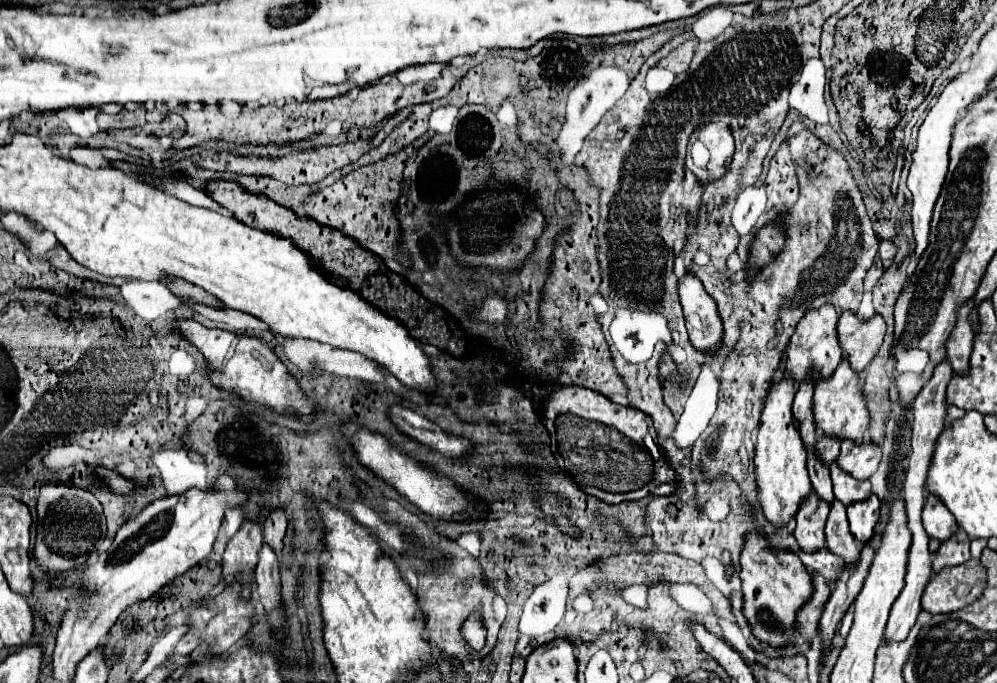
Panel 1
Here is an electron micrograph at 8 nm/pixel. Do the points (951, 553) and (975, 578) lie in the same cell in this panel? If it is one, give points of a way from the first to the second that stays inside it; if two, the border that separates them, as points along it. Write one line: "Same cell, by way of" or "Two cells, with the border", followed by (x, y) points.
Two cells, with the border (934, 573), (939, 573), (939, 571), (941, 571), (943, 567), (954, 567), (957, 565), (968, 563), (972, 558)

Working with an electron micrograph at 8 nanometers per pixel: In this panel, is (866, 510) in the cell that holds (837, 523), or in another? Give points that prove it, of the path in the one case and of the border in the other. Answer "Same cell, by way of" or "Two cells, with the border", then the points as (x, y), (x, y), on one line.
Two cells, with the border (846, 508), (847, 519), (849, 522), (849, 531), (851, 531), (853, 537), (860, 544), (863, 545)

